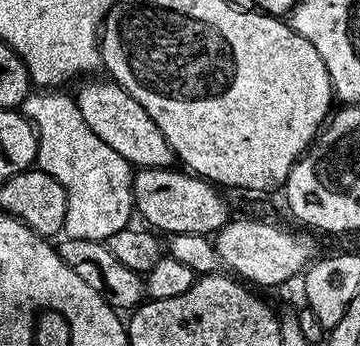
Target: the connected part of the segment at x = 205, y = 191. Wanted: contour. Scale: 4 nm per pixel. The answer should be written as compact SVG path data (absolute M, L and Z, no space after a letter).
M141 168L134 177L135 212L142 214L155 232L166 231L167 236L196 233L210 237L217 233L232 218L221 193L215 184L182 169Z

